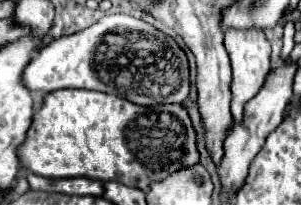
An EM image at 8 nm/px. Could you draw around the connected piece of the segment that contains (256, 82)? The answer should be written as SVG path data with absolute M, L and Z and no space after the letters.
M227 29L225 31L225 49L231 59L231 69L233 69L233 83L231 83L231 113L235 123L243 121L245 105L263 89L267 81L267 73L271 71L271 45L265 39L265 33L261 29L249 29L249 31L237 31L237 29Z

